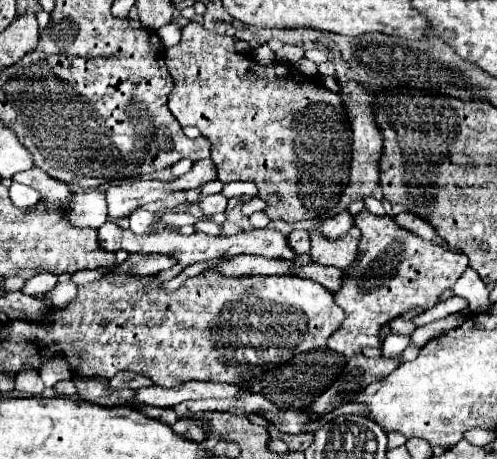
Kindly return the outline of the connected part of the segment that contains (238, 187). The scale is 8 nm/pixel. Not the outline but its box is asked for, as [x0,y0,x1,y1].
[222,182,258,198]

